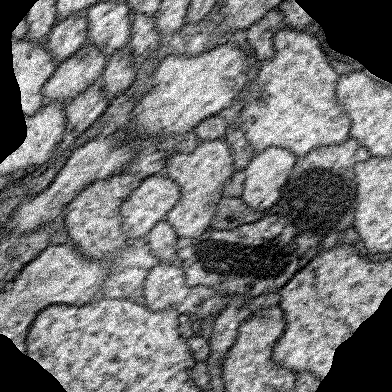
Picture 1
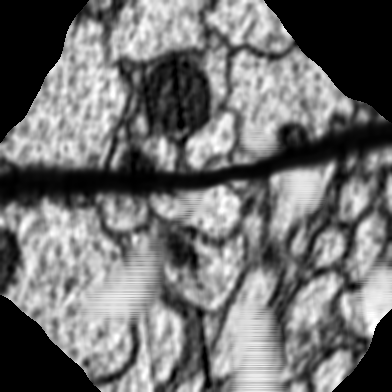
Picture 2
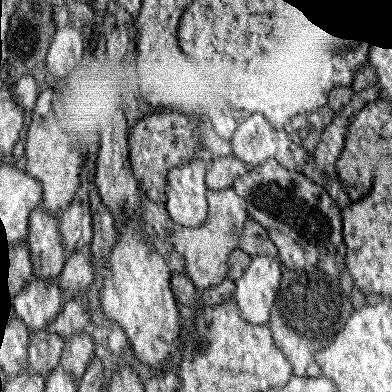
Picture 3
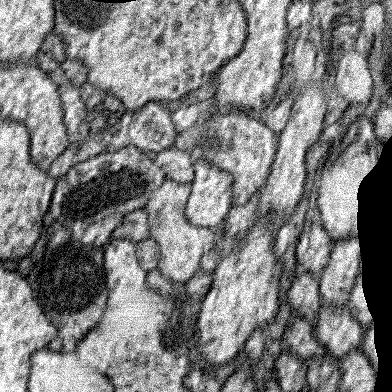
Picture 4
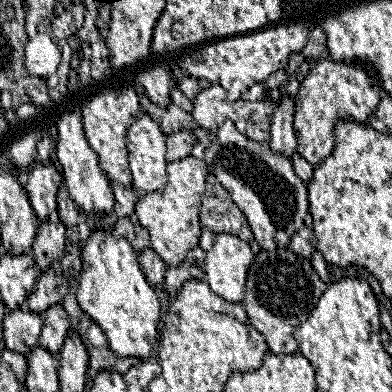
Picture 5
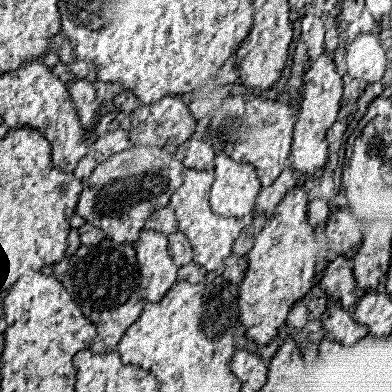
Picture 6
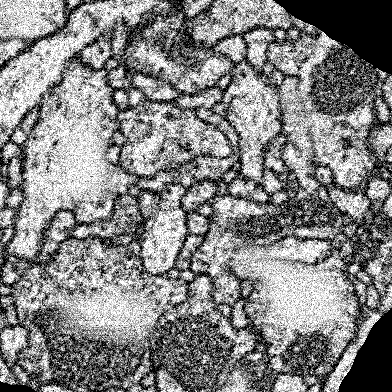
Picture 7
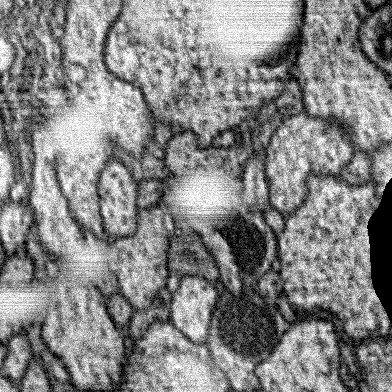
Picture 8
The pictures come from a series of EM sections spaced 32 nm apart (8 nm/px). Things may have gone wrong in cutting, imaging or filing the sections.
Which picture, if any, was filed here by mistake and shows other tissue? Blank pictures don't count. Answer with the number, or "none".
7

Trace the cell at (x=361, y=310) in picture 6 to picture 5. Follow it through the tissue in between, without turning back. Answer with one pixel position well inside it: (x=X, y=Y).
(x=15, y=279)

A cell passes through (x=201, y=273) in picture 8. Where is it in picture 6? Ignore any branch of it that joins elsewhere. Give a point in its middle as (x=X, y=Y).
(x=163, y=221)

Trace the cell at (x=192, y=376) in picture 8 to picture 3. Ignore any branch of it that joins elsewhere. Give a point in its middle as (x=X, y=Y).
(x=225, y=361)

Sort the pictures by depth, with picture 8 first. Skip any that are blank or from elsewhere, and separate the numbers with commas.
8, 5, 1, 3, 4, 2, 6

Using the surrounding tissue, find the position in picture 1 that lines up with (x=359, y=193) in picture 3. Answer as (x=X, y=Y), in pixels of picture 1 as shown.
(x=277, y=318)

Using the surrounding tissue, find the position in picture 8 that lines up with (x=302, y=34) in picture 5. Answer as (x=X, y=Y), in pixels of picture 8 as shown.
(x=276, y=83)

